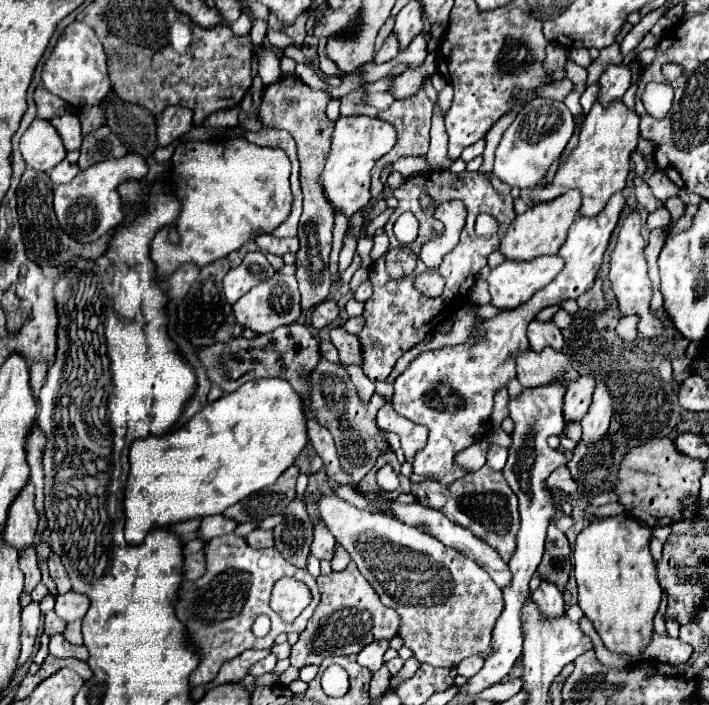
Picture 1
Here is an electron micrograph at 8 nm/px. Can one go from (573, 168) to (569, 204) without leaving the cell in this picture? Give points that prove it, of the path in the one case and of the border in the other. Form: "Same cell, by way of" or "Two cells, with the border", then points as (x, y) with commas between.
Two cells, with the border (535, 204), (554, 200), (559, 196), (565, 195), (565, 192), (575, 189), (581, 193), (581, 207), (579, 208), (578, 217)

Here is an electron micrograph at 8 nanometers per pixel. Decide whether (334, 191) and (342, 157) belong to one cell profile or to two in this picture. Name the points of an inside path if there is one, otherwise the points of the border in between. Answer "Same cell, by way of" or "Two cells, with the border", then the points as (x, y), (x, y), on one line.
Same cell, by way of (336, 174)

